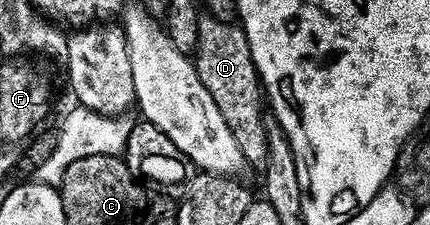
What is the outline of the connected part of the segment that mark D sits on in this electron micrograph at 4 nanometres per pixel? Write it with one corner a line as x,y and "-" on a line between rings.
211,16
201,17
194,61
202,84
206,84
206,92
214,96
214,104
218,104
222,120
226,120
226,128
230,128
234,140
238,140
245,163
251,164
256,158
256,138
264,140
267,136
264,128
266,112
260,108
262,87
243,26

